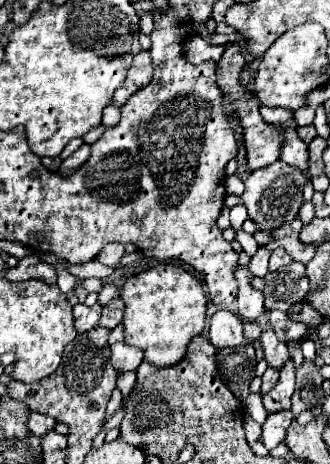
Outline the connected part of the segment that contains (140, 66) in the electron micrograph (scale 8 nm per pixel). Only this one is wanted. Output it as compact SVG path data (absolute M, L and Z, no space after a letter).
M140 50L140 52L134 56L132 66L128 68L124 86L116 90L116 96L114 96L116 104L118 104L118 106L124 106L124 102L126 102L140 86L146 86L150 80L152 80L152 58L150 58L150 52L148 52L148 50Z

